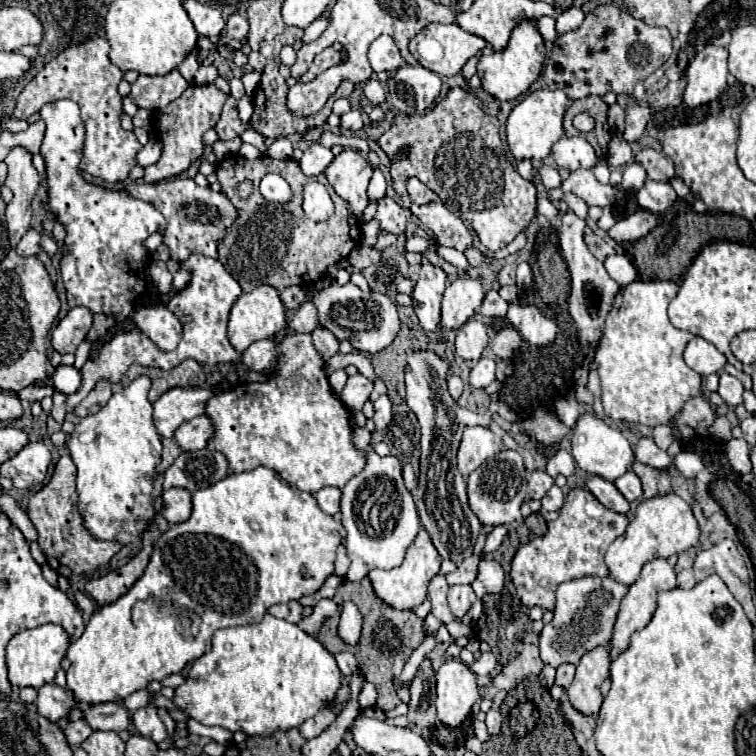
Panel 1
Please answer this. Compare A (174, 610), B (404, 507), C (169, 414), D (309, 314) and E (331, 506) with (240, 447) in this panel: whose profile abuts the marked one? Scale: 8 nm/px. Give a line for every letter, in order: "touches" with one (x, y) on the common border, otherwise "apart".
A: touches (277, 474)
B: touches (358, 472)
C: touches (206, 402)
D: touches (298, 331)
E: touches (328, 486)

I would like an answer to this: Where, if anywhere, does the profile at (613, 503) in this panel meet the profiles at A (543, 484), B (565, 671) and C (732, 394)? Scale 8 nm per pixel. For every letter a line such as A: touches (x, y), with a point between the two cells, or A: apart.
A: apart
B: apart
C: apart

